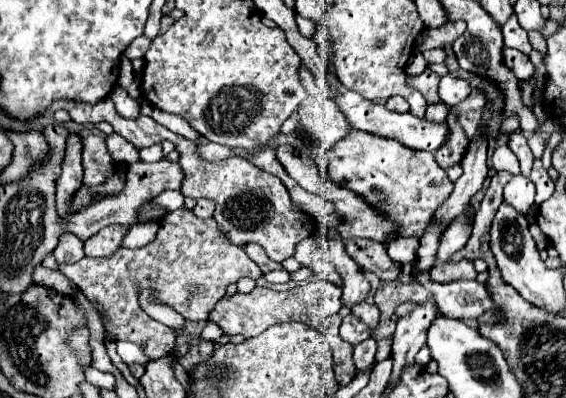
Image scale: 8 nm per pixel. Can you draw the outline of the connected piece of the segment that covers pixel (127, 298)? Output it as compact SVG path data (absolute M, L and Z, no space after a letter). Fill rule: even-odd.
M181 208L175 212L169 212L161 226L159 232L155 236L153 242L149 242L143 248L137 250L129 250L129 248L119 248L119 252L113 252L111 256L103 258L103 260L95 260L95 258L83 258L75 264L61 264L61 272L91 300L97 302L101 312L103 312L103 320L105 320L105 330L115 338L115 340L129 340L133 344L137 344L151 360L157 358L165 358L173 348L175 348L175 336L173 330L167 328L165 324L153 320L151 316L147 316L143 312L143 308L139 306L139 294L143 288L151 288L151 298L155 298L161 304L171 306L175 312L179 312L185 320L207 320L211 308L215 308L215 304L225 296L225 290L229 284L237 284L241 278L253 278L257 280L263 272L259 270L259 266L245 254L243 246L235 246L231 244L217 228L215 220L201 220L197 218L191 210Z

